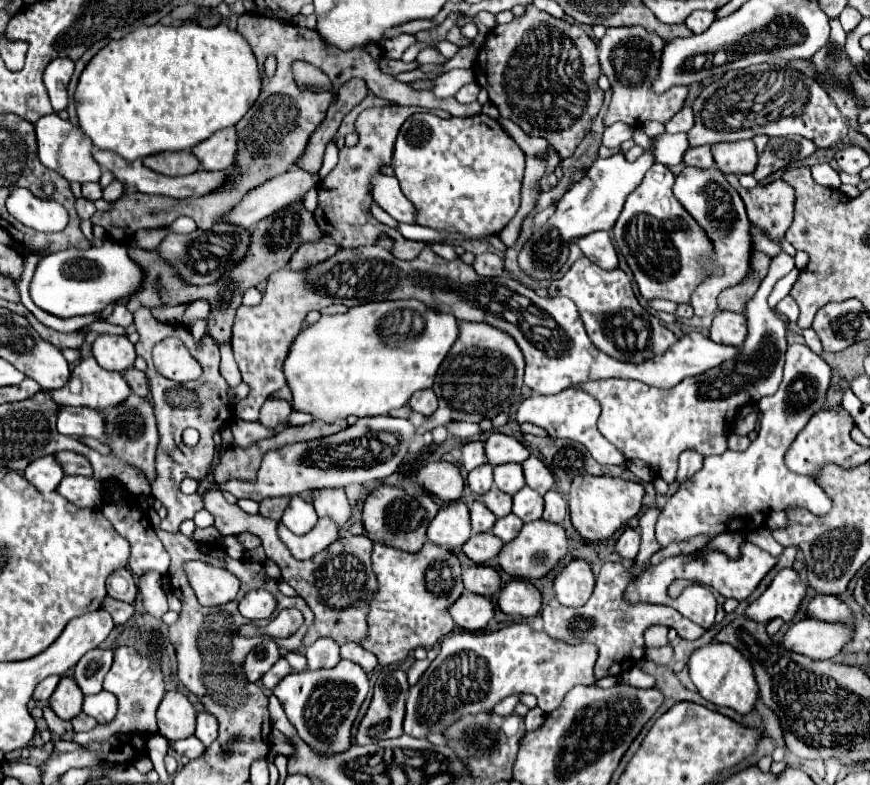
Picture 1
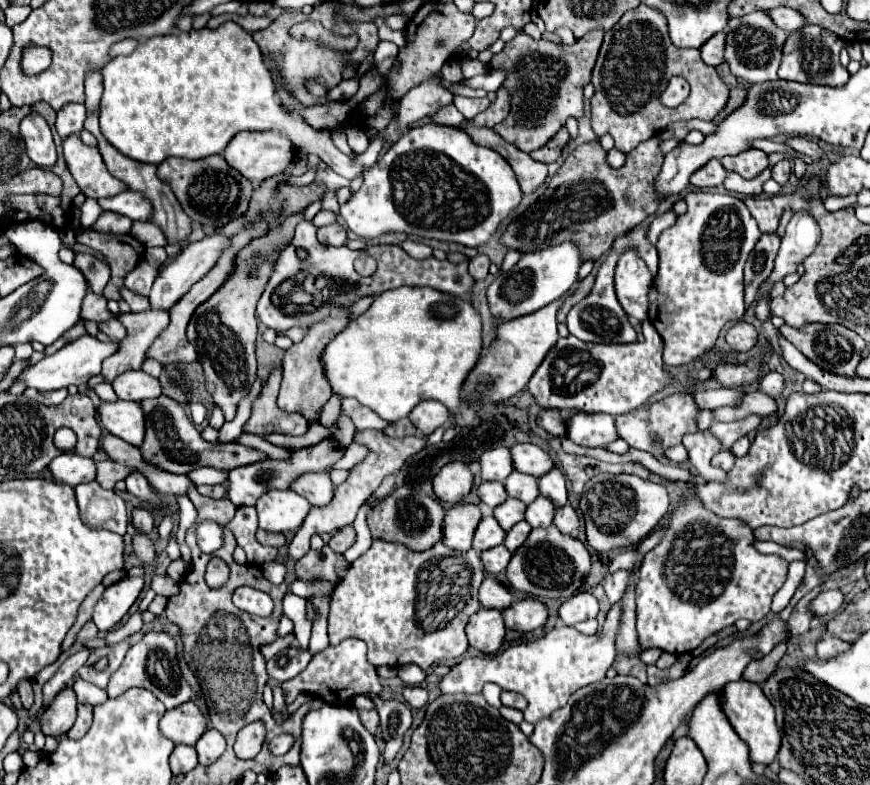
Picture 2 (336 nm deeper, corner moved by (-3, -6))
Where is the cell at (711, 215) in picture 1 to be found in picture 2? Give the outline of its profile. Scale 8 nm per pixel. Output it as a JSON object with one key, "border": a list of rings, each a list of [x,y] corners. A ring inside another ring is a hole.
{"border":[[[687,193],[685,203],[687,213],[659,235],[659,273],[649,293],[649,319],[663,337],[665,365],[695,361],[715,345],[725,323],[743,317],[743,265],[761,237],[745,203],[731,193]]]}

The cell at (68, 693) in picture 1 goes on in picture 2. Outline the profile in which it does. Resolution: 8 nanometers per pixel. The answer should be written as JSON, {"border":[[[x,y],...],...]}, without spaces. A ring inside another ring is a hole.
{"border":[[[71,687],[57,693],[55,701],[41,715],[41,729],[45,735],[63,737],[77,719],[77,697]]]}

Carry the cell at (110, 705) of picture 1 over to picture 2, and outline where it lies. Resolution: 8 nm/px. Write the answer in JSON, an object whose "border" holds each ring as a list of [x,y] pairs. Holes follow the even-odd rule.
{"border":[[[77,679],[75,685],[73,685],[73,689],[77,693],[79,703],[85,703],[85,705],[93,705],[95,707],[95,705],[101,705],[101,703],[105,703],[109,699],[109,695],[107,695],[105,689],[99,689],[99,687],[83,681],[83,679]]]}

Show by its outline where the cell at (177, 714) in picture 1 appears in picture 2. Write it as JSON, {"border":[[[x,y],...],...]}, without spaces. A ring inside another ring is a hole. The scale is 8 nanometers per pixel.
{"border":[[[189,701],[189,703],[183,703],[181,707],[175,707],[173,711],[167,711],[159,727],[161,727],[161,733],[173,743],[195,745],[197,739],[207,729],[207,721],[199,711],[199,707],[193,701]]]}

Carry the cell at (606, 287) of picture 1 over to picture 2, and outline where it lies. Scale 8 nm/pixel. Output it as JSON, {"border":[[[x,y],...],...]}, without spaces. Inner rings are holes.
{"border":[[[635,227],[633,231],[625,233],[621,239],[615,239],[615,245],[613,245],[613,253],[607,255],[607,259],[601,263],[599,267],[599,273],[597,273],[597,279],[593,283],[593,289],[589,291],[589,295],[585,299],[581,299],[567,315],[567,327],[569,327],[569,333],[579,337],[581,341],[591,341],[591,343],[635,343],[637,341],[637,331],[635,327],[631,325],[627,313],[623,311],[617,295],[613,293],[613,271],[615,271],[615,265],[617,265],[617,259],[619,259],[619,253],[625,251],[625,247],[641,247],[641,257],[645,261],[649,268],[652,277],[654,278],[659,269],[659,255],[657,255],[656,247],[645,243],[645,231],[643,227]]]}

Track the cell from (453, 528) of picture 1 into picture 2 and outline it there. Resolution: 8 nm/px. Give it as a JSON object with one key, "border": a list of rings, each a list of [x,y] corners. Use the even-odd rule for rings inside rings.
{"border":[[[455,505],[443,519],[443,543],[457,551],[469,551],[481,511],[477,505]]]}

